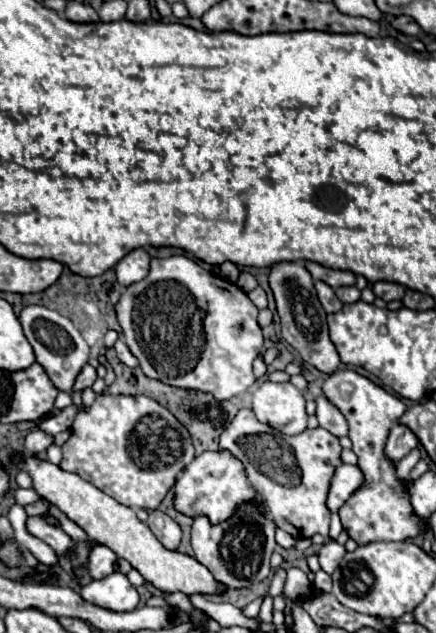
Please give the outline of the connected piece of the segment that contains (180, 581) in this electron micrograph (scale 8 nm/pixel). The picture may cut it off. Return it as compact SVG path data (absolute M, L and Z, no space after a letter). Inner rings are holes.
M33 455L19 459L19 469L25 469L33 479L33 489L53 505L57 505L71 521L75 521L89 539L95 539L103 545L107 545L111 551L115 551L119 557L127 559L143 577L147 583L151 583L155 589L163 593L175 593L183 591L187 595L191 593L219 593L225 587L219 585L207 567L203 567L197 559L183 555L179 551L167 551L157 537L151 533L151 529L141 523L131 507L125 507L105 495L101 489L97 489L93 483L81 479L75 473L67 473L59 469L57 465L49 461L41 461Z

